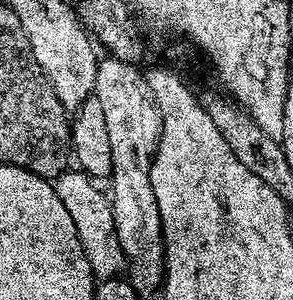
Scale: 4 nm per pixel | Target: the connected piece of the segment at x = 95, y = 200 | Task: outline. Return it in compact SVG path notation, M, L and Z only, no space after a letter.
M67 169L57 180L54 180L53 184L56 196L63 202L68 216L75 225L80 247L87 257L88 267L92 269L94 276L101 281L116 276L113 274L116 273L117 267L124 268L126 261L115 235L110 200L106 194L93 187L94 182L77 169Z

